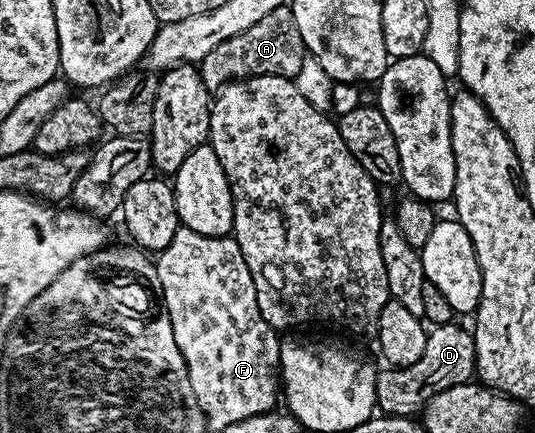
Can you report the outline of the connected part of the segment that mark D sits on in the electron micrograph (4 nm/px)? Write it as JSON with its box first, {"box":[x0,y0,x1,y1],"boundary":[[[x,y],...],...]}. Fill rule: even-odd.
{"box":[376,322,476,417],"boundary":[[[459,322],[442,323],[433,326],[428,333],[426,349],[418,361],[409,367],[388,367],[381,370],[376,377],[376,405],[384,415],[402,415],[412,417],[423,408],[429,399],[433,399],[442,389],[450,389],[459,383],[469,382],[476,370],[476,340],[473,332],[459,327]]]}

